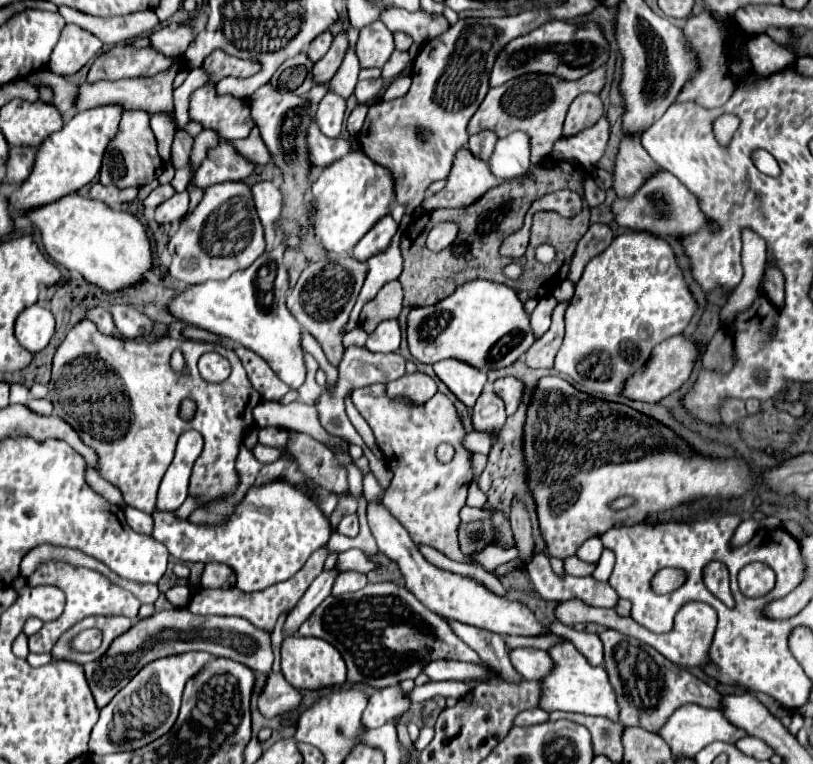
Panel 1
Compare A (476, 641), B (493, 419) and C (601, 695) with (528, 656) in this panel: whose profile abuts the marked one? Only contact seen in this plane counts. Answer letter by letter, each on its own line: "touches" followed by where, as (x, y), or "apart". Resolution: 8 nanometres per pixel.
A: touches (514, 666)
B: apart
C: touches (555, 665)

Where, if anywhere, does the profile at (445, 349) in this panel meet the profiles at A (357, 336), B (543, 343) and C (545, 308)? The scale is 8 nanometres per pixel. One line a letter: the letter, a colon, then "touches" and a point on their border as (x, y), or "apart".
A: apart
B: touches (529, 347)
C: touches (532, 326)

